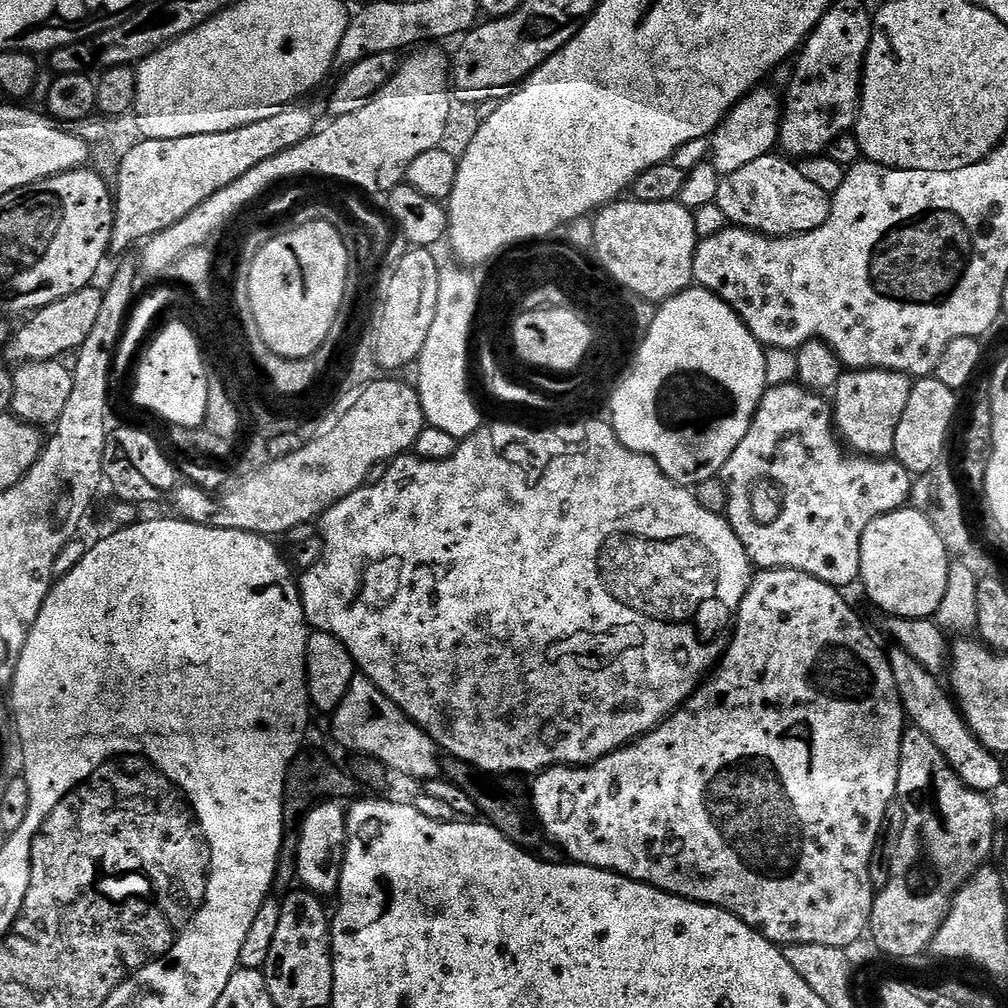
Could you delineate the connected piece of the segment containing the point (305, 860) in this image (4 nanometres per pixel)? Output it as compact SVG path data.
M343 803L317 804L303 817L298 829L300 845L296 851L296 878L307 891L321 898L335 897L340 890L344 849L348 843L348 813L345 805L340 804Z

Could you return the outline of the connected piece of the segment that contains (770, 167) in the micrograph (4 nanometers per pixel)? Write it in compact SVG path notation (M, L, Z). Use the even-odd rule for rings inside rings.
M769 154L762 158L754 158L742 170L734 170L734 174L723 177L718 186L718 198L715 204L726 214L729 225L737 228L749 228L762 236L800 236L803 232L818 230L822 222L830 214L832 197L826 190L821 190L815 182L809 182L802 174L799 163L793 162L787 155Z

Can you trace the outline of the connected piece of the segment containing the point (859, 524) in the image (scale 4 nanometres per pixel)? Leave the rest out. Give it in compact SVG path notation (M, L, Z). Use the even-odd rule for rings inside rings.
M796 382L783 384L777 388L768 388L765 391L746 438L742 438L742 442L726 462L722 473L724 489L728 495L726 519L734 530L734 534L738 534L738 542L742 542L749 560L757 569L789 568L798 570L826 582L832 588L848 590L852 583L857 583L860 580L860 567L862 566L860 547L862 546L862 534L866 534L866 526L870 526L870 522L874 522L878 517L888 516L909 503L914 492L914 477L894 458L867 458L859 454L849 454L836 431L833 405L829 401L827 404L824 400L827 399L823 395L809 392L807 388Z

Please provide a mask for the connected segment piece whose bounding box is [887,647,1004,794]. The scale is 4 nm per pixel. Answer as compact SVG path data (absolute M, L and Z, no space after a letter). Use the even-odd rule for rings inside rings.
M893 647L891 651L887 653L888 665L894 674L894 686L898 686L904 714L911 727L922 730L922 734L926 734L926 738L930 738L930 742L934 742L934 746L942 750L944 761L958 774L958 778L962 778L966 786L985 794L998 791L1004 784L1004 764L1000 761L1003 759L989 752L982 741L968 729L949 689L940 685L937 673L926 670L901 648Z

